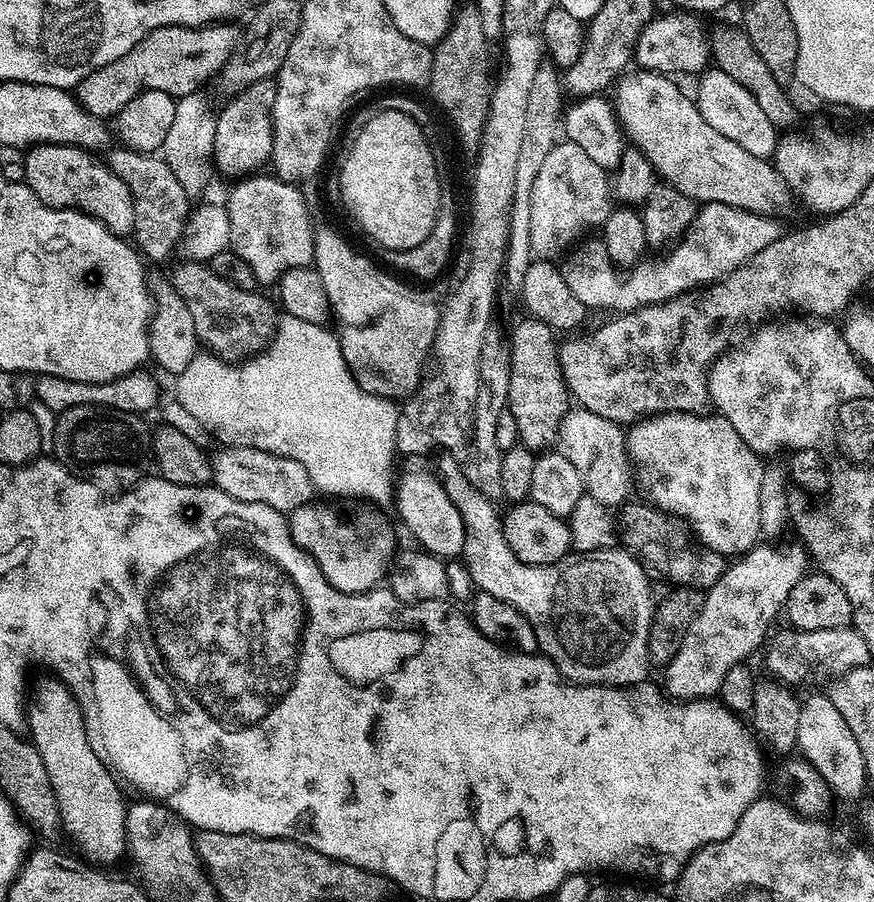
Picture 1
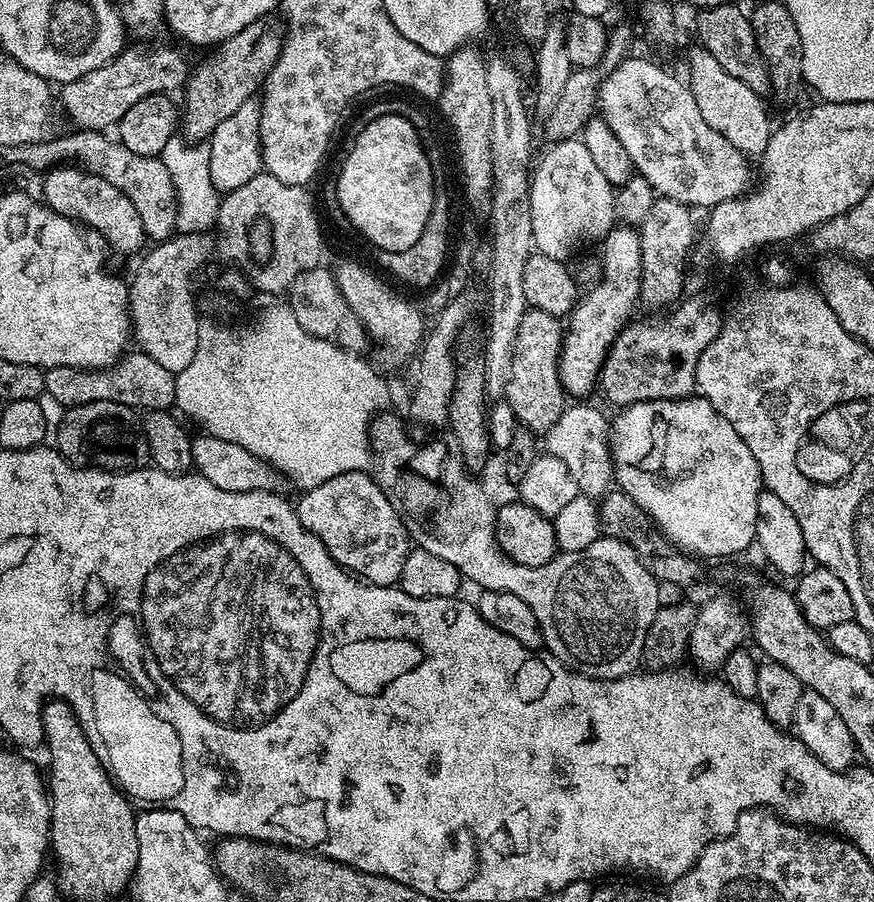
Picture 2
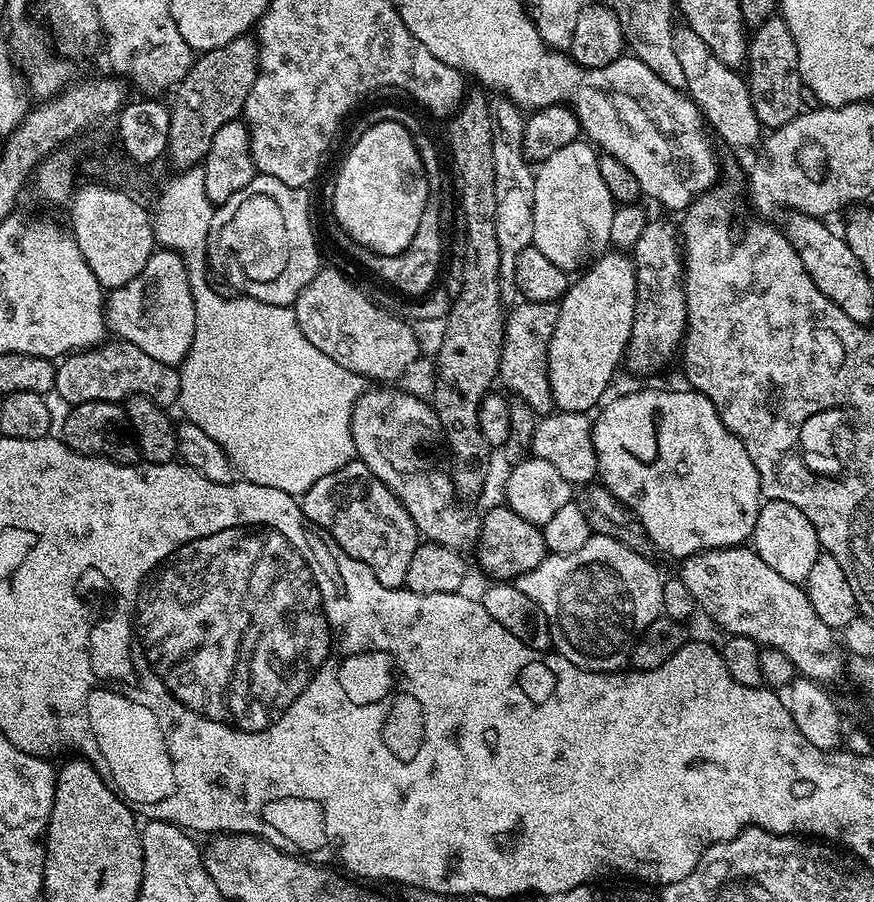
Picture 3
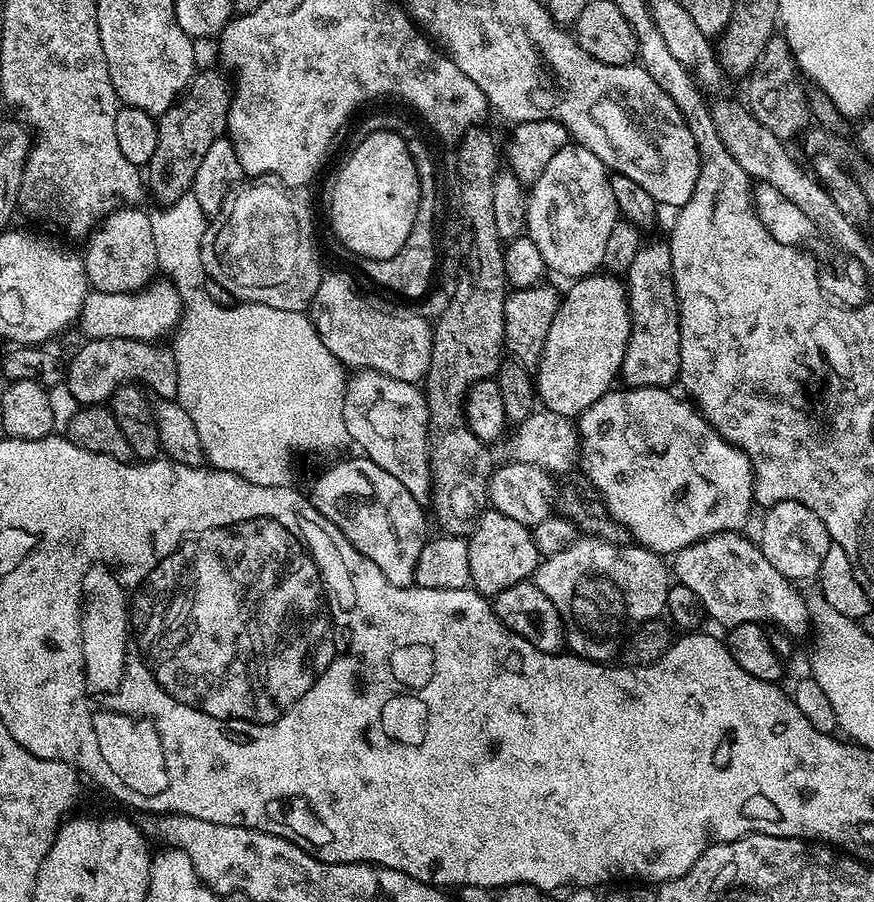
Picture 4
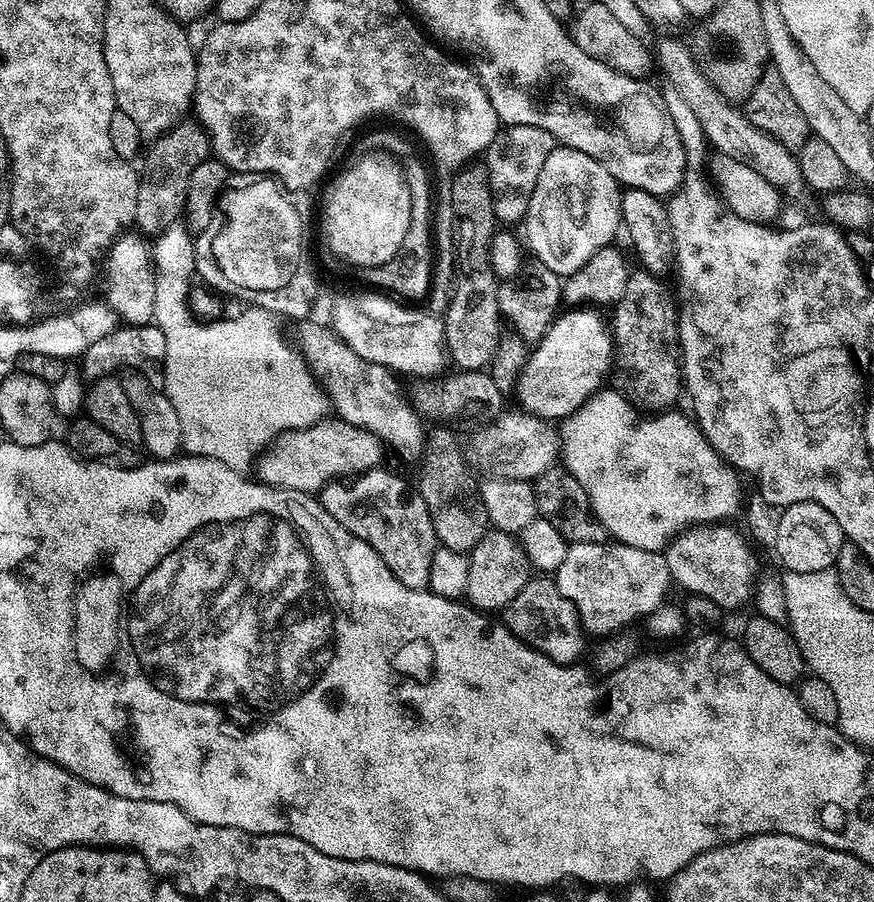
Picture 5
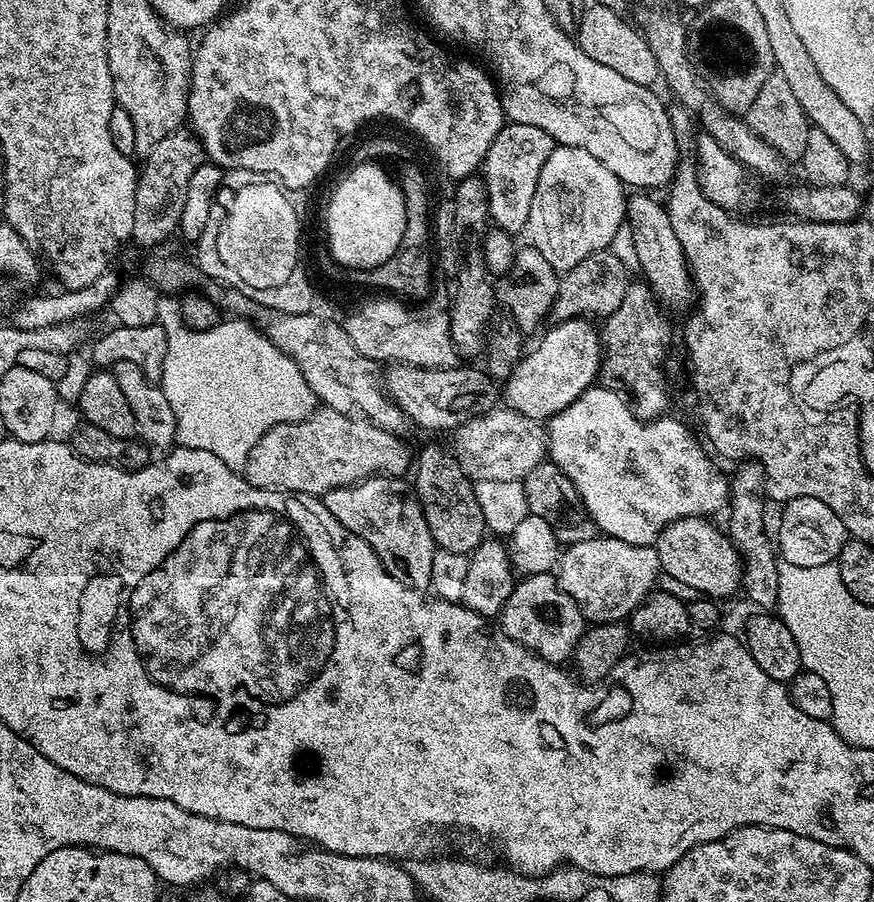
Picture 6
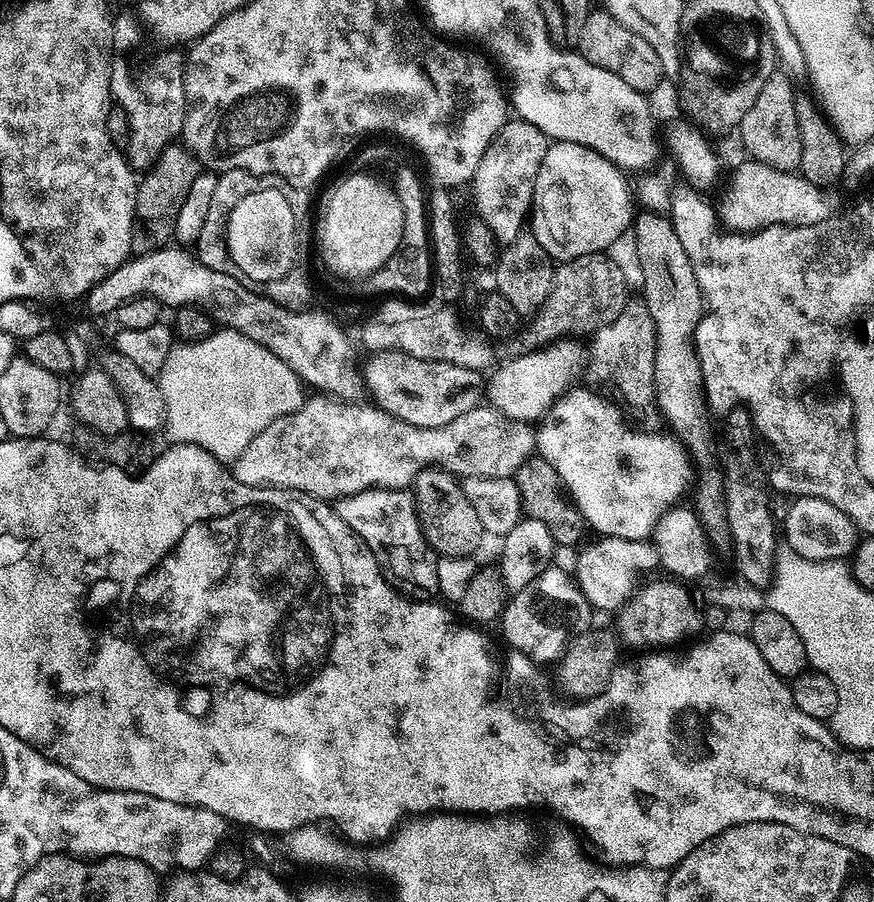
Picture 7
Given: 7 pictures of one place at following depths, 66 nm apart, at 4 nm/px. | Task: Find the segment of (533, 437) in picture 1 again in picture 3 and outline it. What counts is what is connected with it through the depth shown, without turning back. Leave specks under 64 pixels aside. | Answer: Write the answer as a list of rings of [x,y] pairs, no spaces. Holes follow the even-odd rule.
[[[524,300],[507,313],[504,322],[504,345],[500,347],[499,383],[501,385],[504,383],[503,387],[515,399],[530,406],[530,410],[537,414],[547,414],[554,408],[548,381],[548,347],[559,317],[559,303]]]

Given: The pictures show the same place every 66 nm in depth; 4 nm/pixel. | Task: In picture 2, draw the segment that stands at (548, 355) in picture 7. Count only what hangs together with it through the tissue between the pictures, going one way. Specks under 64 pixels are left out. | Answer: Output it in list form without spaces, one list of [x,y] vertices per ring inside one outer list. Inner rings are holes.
[[[614,226],[604,235],[599,248],[601,252],[598,256],[600,278],[577,299],[574,309],[568,313],[566,327],[564,328],[564,340],[560,345],[560,381],[565,393],[572,398],[587,397],[584,395],[591,388],[595,389],[597,387],[604,360],[608,357],[608,352],[612,349],[613,342],[620,336],[620,331],[624,329],[624,325],[629,323],[630,317],[633,315],[633,313],[631,314],[632,307],[637,307],[640,298],[642,242],[640,241],[639,231],[632,226]]]

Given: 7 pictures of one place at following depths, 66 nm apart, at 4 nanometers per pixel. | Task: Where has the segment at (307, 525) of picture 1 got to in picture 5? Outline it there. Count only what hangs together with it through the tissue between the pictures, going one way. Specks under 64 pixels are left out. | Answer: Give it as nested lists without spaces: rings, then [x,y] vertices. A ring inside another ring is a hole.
[[[377,466],[353,475],[330,481],[318,493],[320,505],[352,536],[362,538],[386,562],[386,566],[402,582],[402,586],[424,588],[428,582],[430,558],[438,541],[430,510],[422,502],[419,491],[400,476]]]

